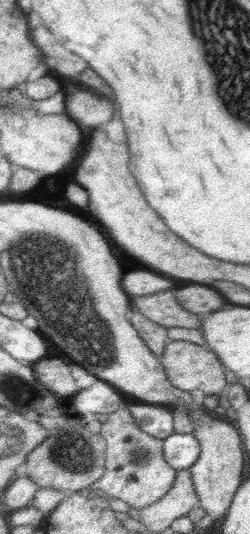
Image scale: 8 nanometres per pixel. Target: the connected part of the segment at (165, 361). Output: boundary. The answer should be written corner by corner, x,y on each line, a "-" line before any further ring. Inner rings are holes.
169,341
159,363
171,385
185,393
199,389
205,395
221,395
227,387
223,365
217,361
215,353
205,347
185,341

